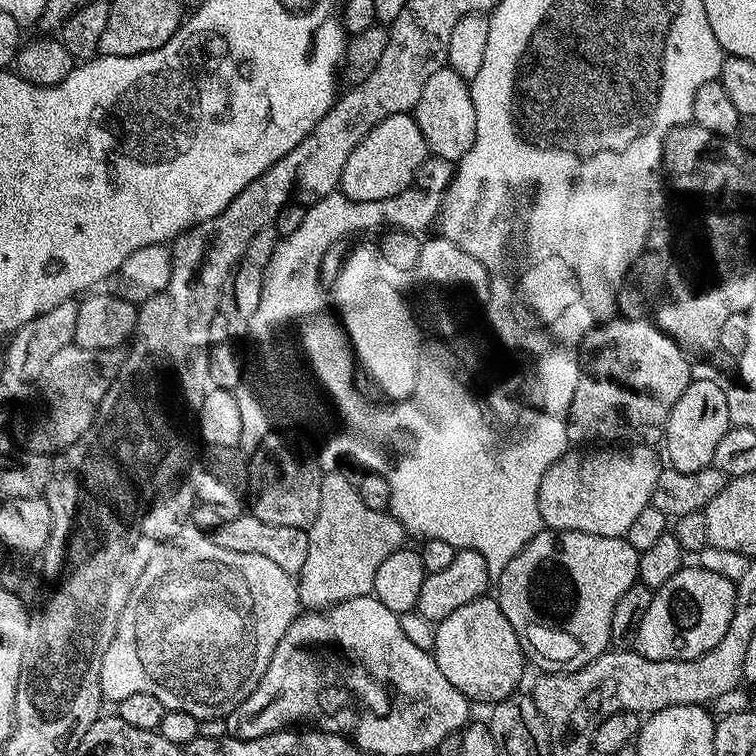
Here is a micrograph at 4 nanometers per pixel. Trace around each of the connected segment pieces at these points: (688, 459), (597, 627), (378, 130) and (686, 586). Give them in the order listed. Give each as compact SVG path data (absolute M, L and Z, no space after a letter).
M693 379L688 389L674 402L664 431L662 448L668 451L667 463L682 474L694 474L712 467L714 450L730 427L730 409L726 406L726 388L714 380Z
M551 530L539 532L517 556L510 558L506 570L498 578L498 584L500 584L498 599L502 606L502 614L506 614L510 626L514 626L521 645L526 646L526 652L531 663L533 660L540 667L539 671L541 673L577 672L582 666L594 662L601 654L609 651L612 643L610 618L614 618L614 606L618 606L618 598L622 598L622 594L626 594L626 590L630 590L630 586L637 583L640 575L638 570L639 561L640 553L636 552L634 546L630 546L630 542L623 536L599 536L598 534L586 534L585 532L554 532Z
M406 112L394 114L386 118L386 122L378 122L378 126L374 126L358 146L354 146L354 154L350 154L346 166L342 166L339 191L354 202L394 198L415 185L418 166L426 162L429 154L428 139L418 126L415 115Z
M699 566L682 567L674 578L670 578L670 582L655 589L650 611L646 613L646 618L642 618L642 630L638 630L635 647L648 660L693 660L722 642L735 612L736 584L733 581L710 574L710 570L702 570Z

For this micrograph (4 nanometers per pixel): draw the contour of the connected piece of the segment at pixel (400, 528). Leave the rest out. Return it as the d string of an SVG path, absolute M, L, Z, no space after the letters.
M328 470L322 475L322 506L318 506L318 518L314 518L312 527L307 529L308 549L306 566L298 574L300 602L308 610L327 610L344 600L367 596L374 586L374 574L390 554L405 547L406 533L403 523L388 512L370 510L362 502L357 485L346 482L339 470Z

